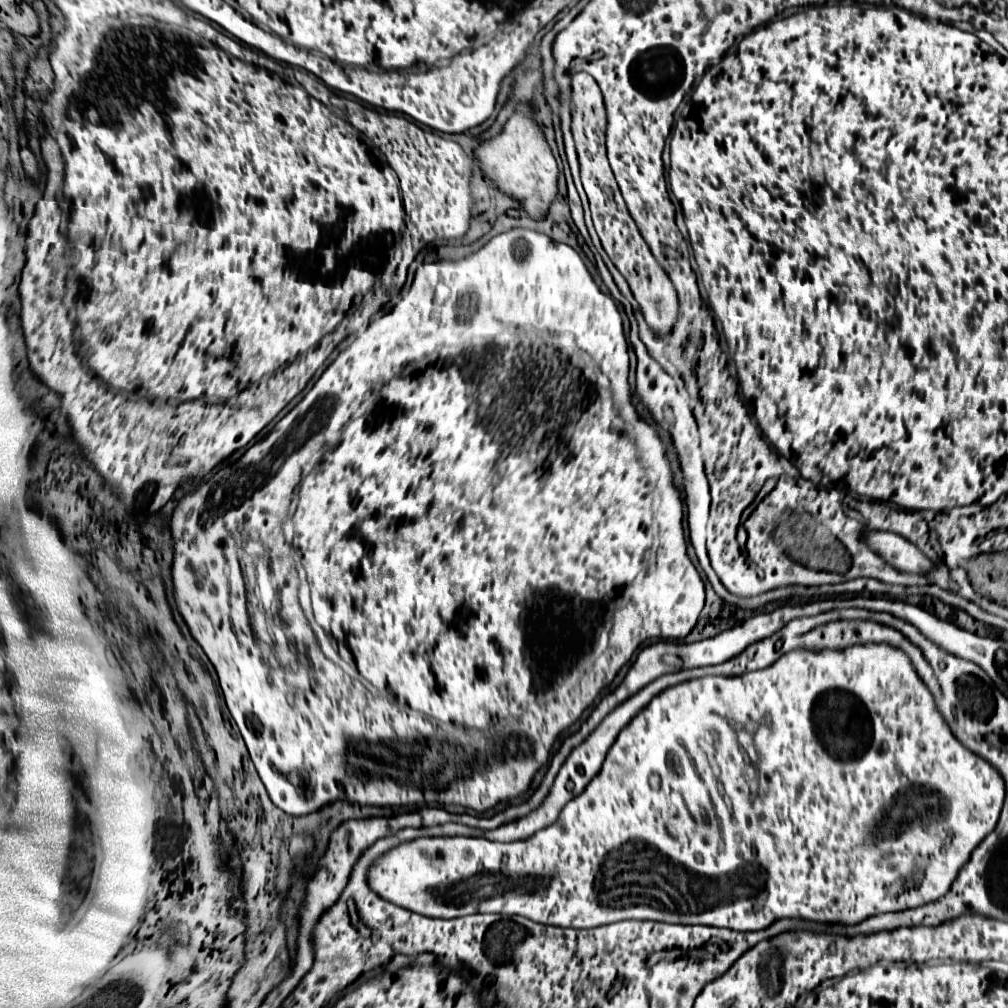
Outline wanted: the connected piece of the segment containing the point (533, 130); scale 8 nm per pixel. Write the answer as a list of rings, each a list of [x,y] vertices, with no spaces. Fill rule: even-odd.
[[[520,102],[504,124],[502,132],[474,148],[474,158],[480,162],[484,176],[488,180],[494,180],[494,186],[500,192],[506,192],[506,196],[522,204],[526,216],[530,216],[532,220],[546,218],[548,208],[558,194],[558,164],[552,156],[542,128],[534,122],[532,108],[528,104]]]

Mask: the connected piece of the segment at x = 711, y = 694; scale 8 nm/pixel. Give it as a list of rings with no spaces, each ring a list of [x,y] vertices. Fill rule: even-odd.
[[[862,644],[862,646],[844,648],[844,650],[820,650],[820,652],[798,648],[794,652],[784,654],[780,660],[776,660],[772,666],[764,670],[756,670],[742,676],[704,676],[704,678],[676,684],[660,692],[618,734],[614,746],[610,748],[604,760],[602,770],[586,786],[586,790],[562,808],[558,820],[552,826],[532,834],[530,838],[508,842],[508,844],[490,842],[486,838],[464,838],[464,836],[418,838],[418,840],[402,842],[400,846],[388,850],[378,860],[374,860],[374,864],[370,864],[368,868],[366,878],[368,878],[370,890],[382,896],[384,900],[430,918],[458,918],[458,916],[478,914],[478,912],[482,914],[498,912],[508,916],[518,914],[540,924],[564,926],[564,928],[596,928],[596,926],[620,922],[620,920],[654,920],[654,922],[670,922],[670,924],[716,926],[716,928],[730,928],[738,932],[756,932],[756,930],[768,928],[770,924],[774,924],[774,920],[780,920],[780,918],[804,918],[820,924],[830,922],[830,924],[848,926],[848,924],[860,924],[862,920],[876,914],[902,912],[942,898],[950,890],[952,880],[958,876],[960,868],[968,862],[972,850],[996,826],[1002,804],[1004,804],[1004,780],[1000,772],[990,762],[976,756],[956,740],[950,726],[938,712],[928,686],[920,680],[910,658],[900,648],[894,648],[890,644]],[[726,720],[756,722],[758,742],[756,738],[752,740],[752,732],[736,730]],[[818,728],[828,728],[828,746],[822,742]],[[754,744],[762,756],[758,764],[758,798],[762,800],[764,824],[768,822],[766,814],[770,814],[768,834],[774,840],[772,846],[764,842],[764,832],[758,822],[758,810],[752,804],[752,794],[748,786],[748,780],[755,774],[751,757],[758,757]],[[908,788],[910,788],[910,800],[906,802],[900,800],[902,802],[900,818],[894,826],[890,816],[890,802],[894,800],[896,804],[900,790],[908,792]],[[742,846],[748,846],[750,854],[738,854],[734,858],[726,856],[726,854],[736,854],[738,850],[742,850]]]

